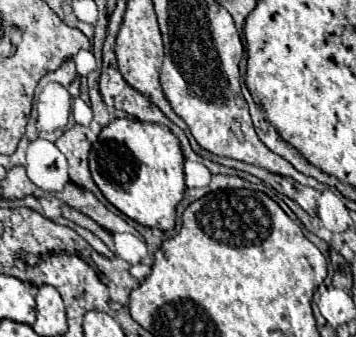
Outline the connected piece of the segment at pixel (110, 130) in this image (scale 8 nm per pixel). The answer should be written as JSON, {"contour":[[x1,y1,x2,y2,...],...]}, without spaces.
{"contour":[[116,118,106,128,102,128,98,140,90,150,90,174,100,192,104,194,104,198,128,218,132,218,142,226,158,228,162,232,174,230,176,206,184,196,186,184,184,184,184,154,180,150,180,140,168,128,132,118]]}

